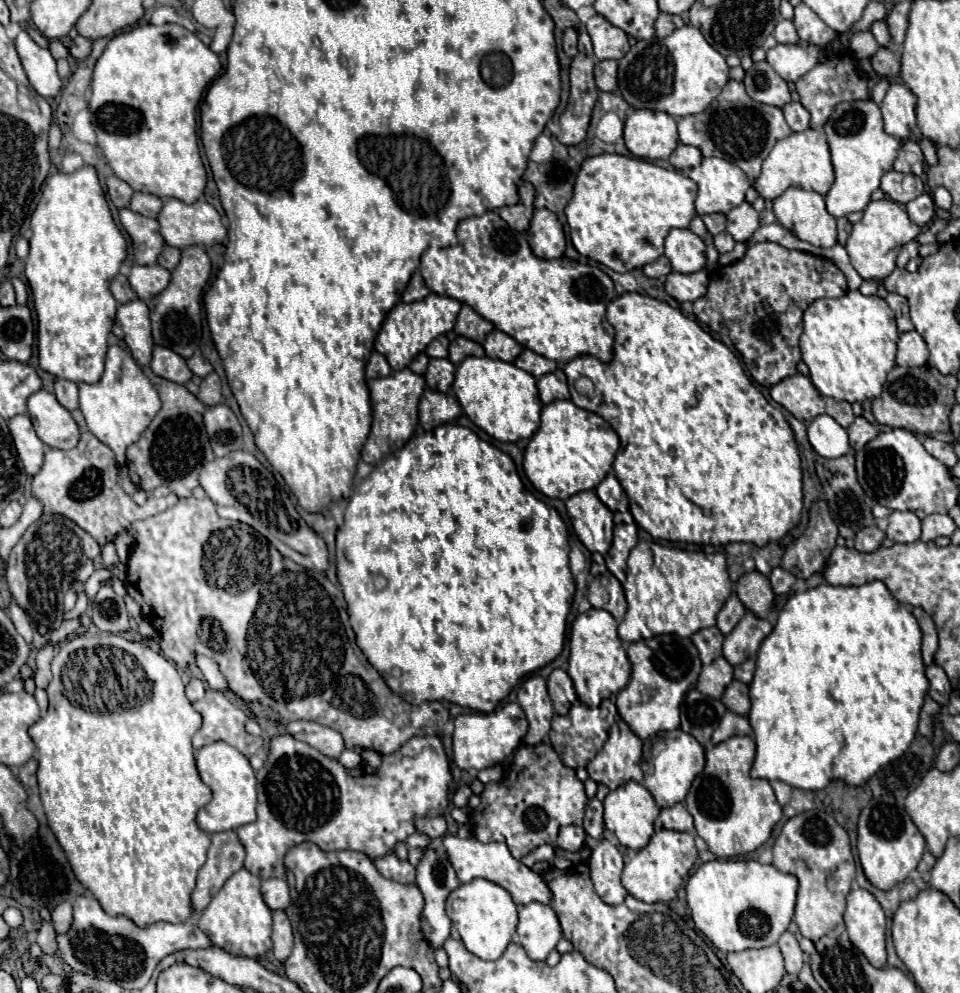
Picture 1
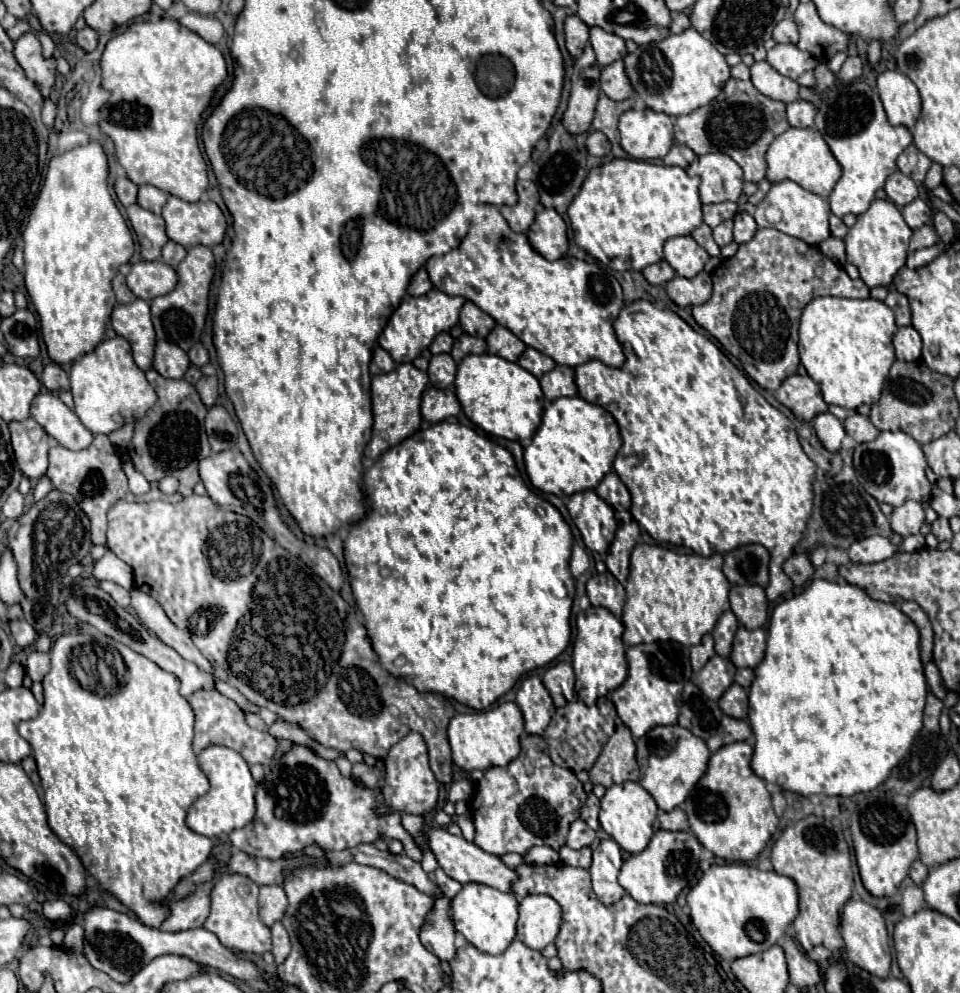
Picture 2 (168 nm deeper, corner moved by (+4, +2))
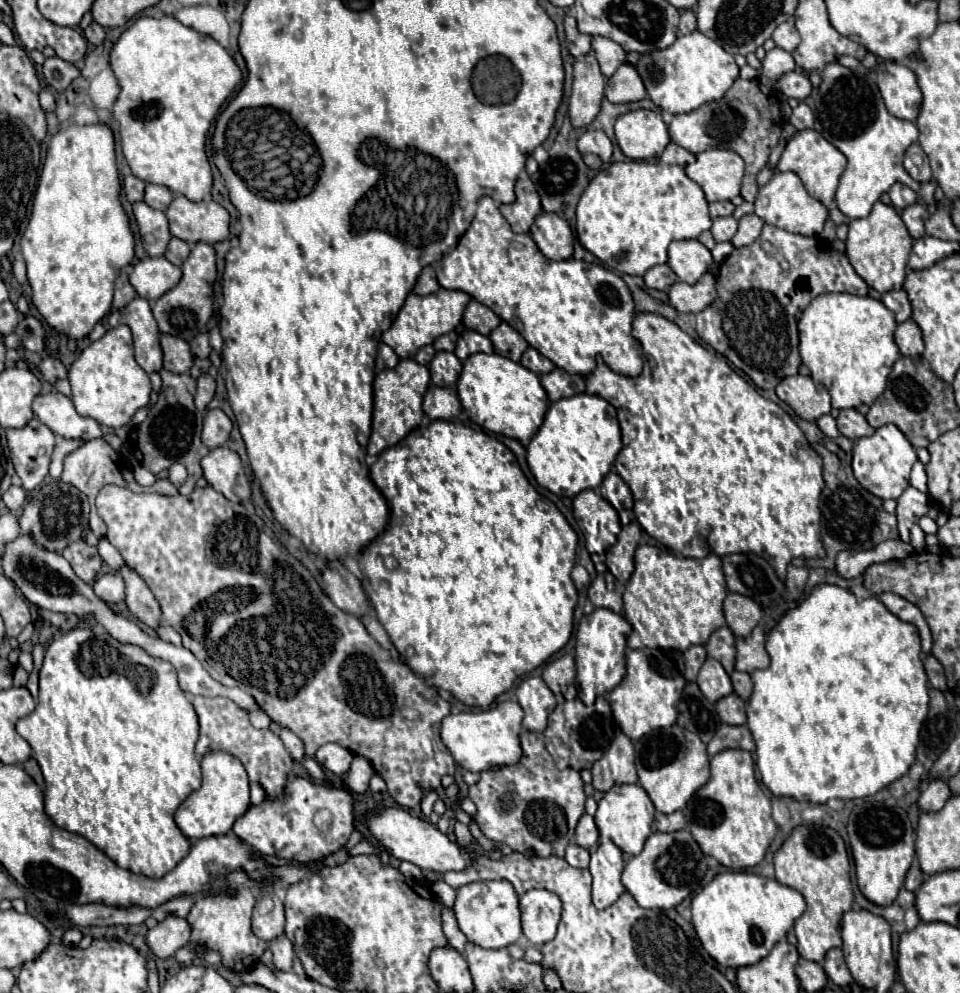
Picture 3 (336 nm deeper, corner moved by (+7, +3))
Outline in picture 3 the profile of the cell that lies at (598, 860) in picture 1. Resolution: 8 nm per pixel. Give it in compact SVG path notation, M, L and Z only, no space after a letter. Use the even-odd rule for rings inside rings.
M601 838L591 850L589 872L593 876L593 904L597 908L611 906L625 892L621 884L623 856L609 838Z

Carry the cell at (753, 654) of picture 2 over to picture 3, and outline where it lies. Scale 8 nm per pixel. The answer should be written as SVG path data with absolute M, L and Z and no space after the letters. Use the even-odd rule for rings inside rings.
M755 628L751 636L737 638L737 670L751 674L757 668L769 666L769 654L765 652L765 632Z

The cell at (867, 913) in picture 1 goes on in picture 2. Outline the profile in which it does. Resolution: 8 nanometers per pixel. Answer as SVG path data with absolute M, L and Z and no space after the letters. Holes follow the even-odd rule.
M852 897L846 905L844 905L844 913L842 913L842 937L846 943L846 951L848 951L848 959L854 965L860 965L862 969L866 969L872 975L878 977L888 977L890 973L890 947L888 947L888 931L884 925L884 917L882 913L864 903L860 897Z

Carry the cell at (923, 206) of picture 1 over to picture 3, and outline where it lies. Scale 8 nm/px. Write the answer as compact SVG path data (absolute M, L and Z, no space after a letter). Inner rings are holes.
M913 204L913 206L905 208L901 218L903 218L903 222L913 238L925 236L925 220L929 218L929 212L921 204Z

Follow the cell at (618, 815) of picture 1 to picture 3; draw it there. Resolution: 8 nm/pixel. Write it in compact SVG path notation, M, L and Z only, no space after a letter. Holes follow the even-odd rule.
M623 784L623 786L613 786L609 792L605 792L595 814L595 824L601 836L613 840L625 854L635 856L641 852L647 836L651 834L653 816L655 816L655 806L647 796L647 792L639 784Z

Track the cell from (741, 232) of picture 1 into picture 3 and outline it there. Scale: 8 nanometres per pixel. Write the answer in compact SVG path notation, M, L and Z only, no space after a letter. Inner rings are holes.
M747 214L739 220L739 230L737 234L733 236L731 244L735 248L743 248L743 246L749 246L757 240L757 236L761 234L761 228L763 228L763 220L755 214Z

